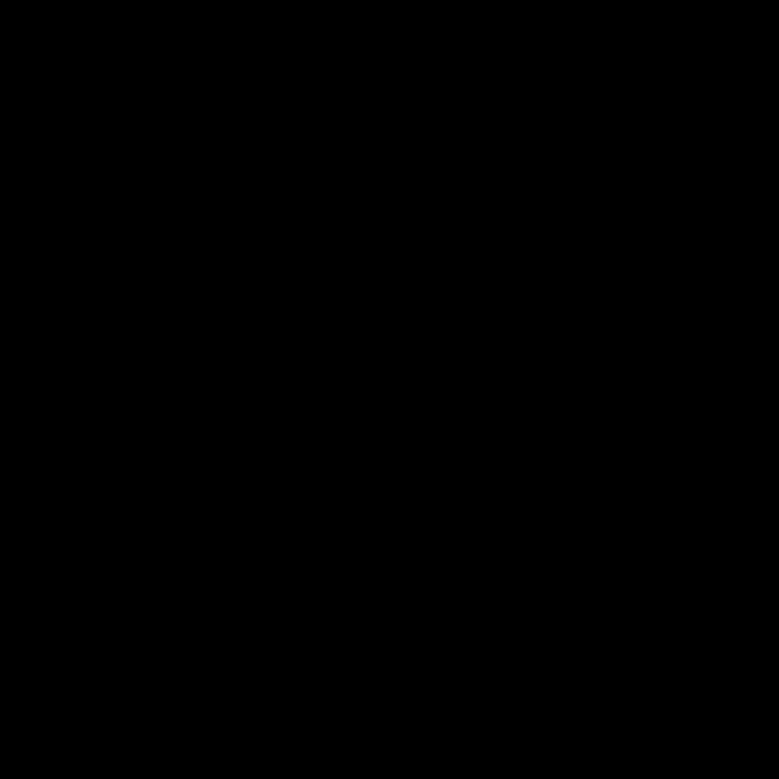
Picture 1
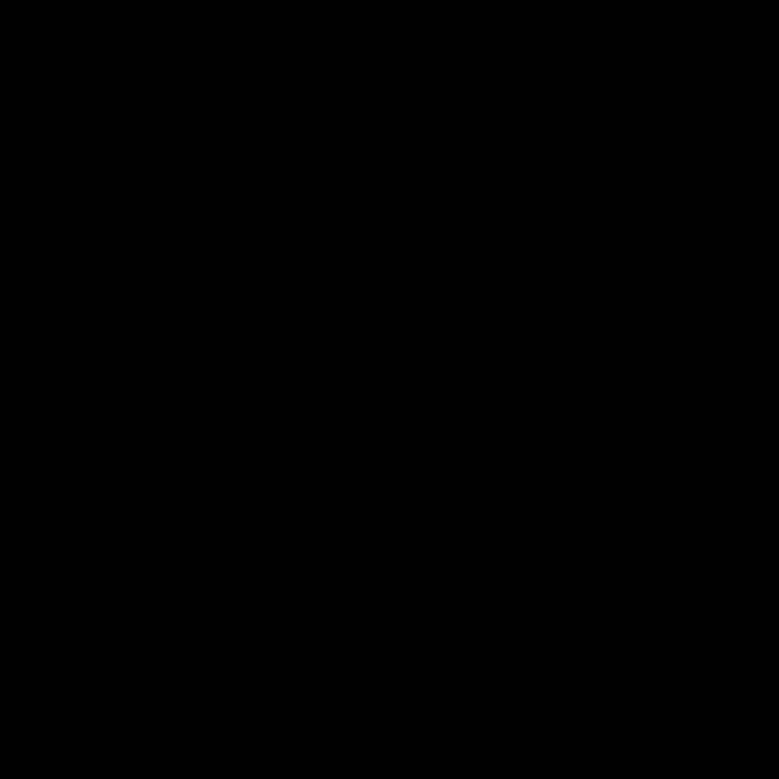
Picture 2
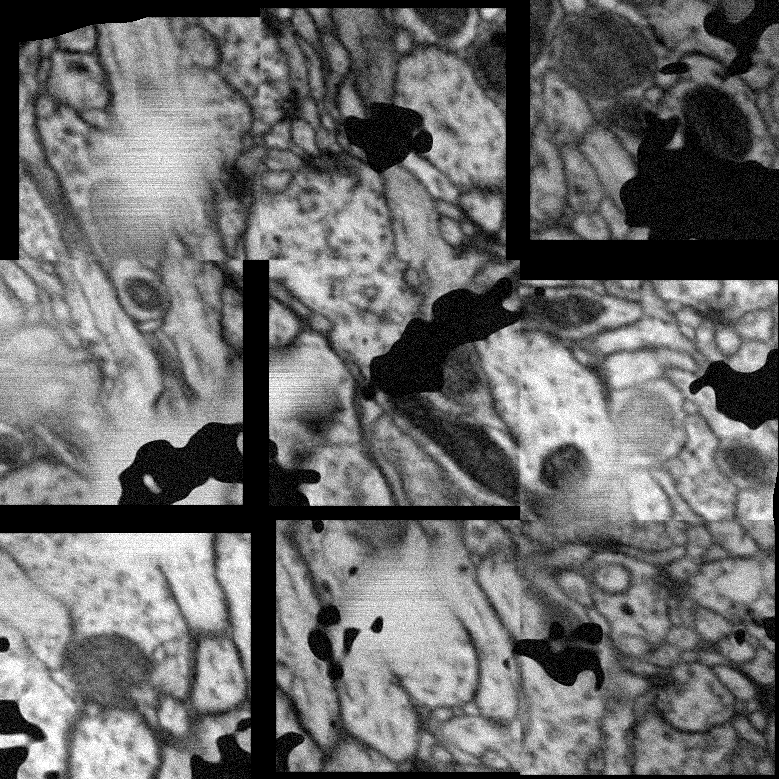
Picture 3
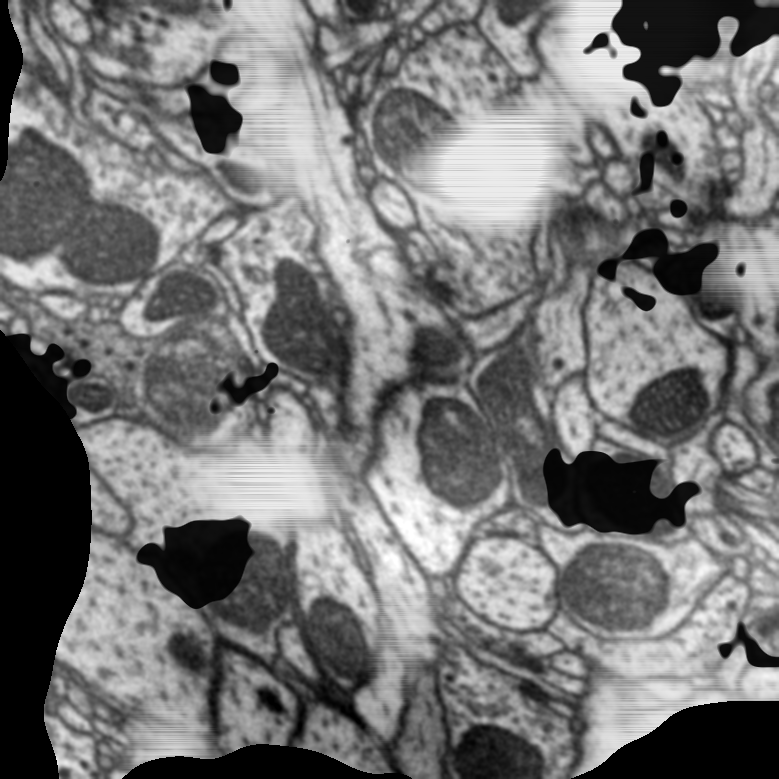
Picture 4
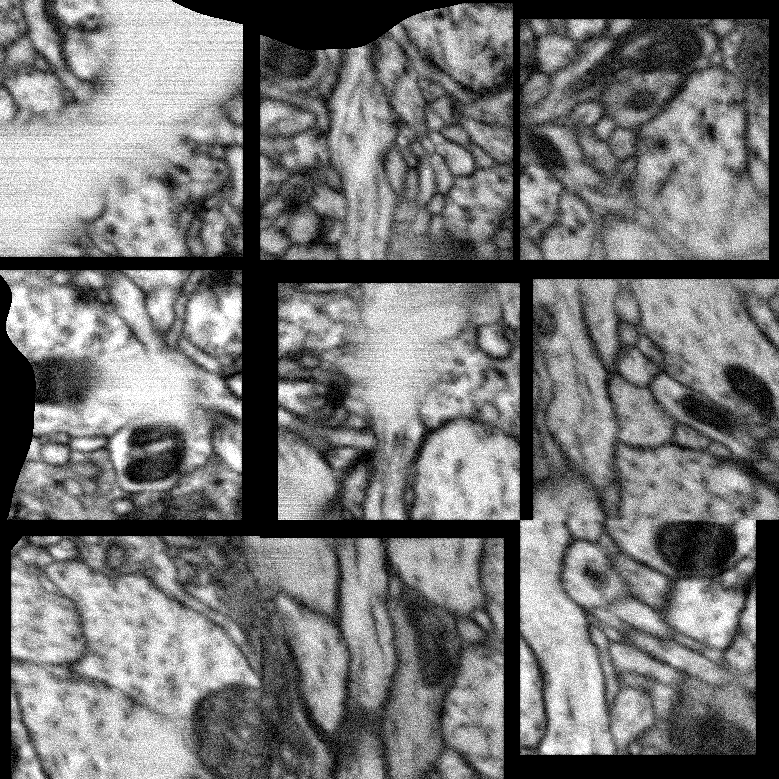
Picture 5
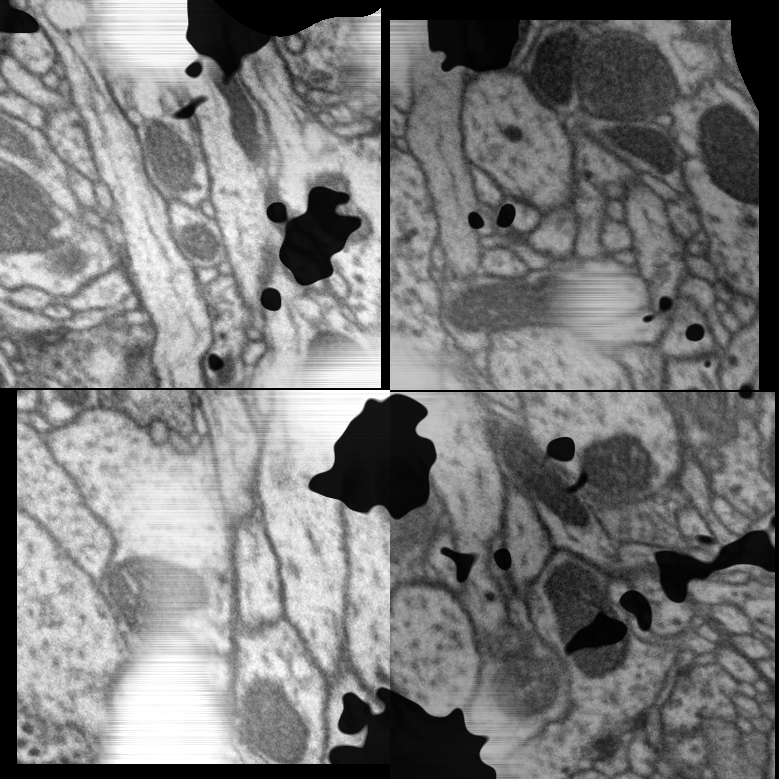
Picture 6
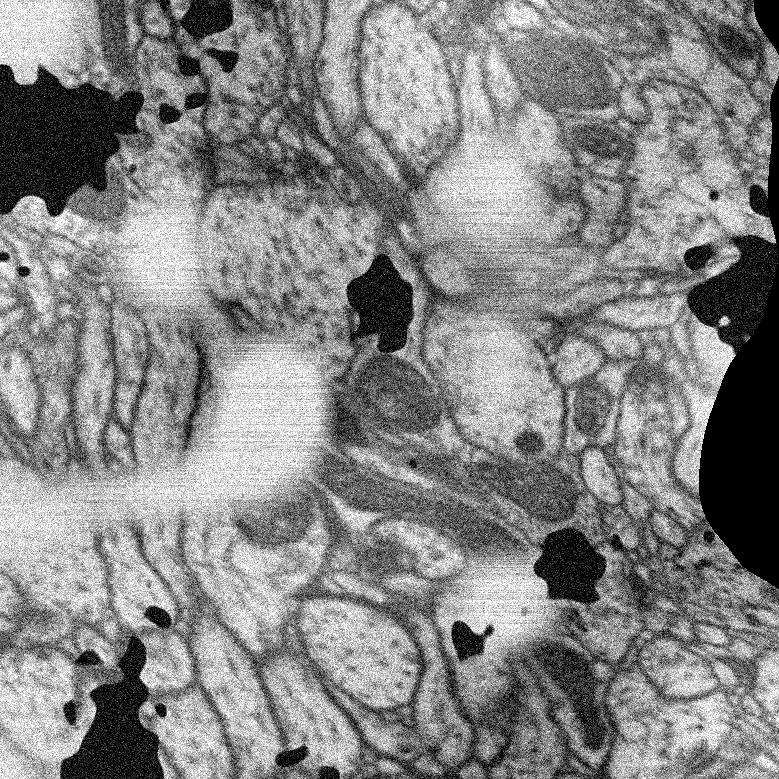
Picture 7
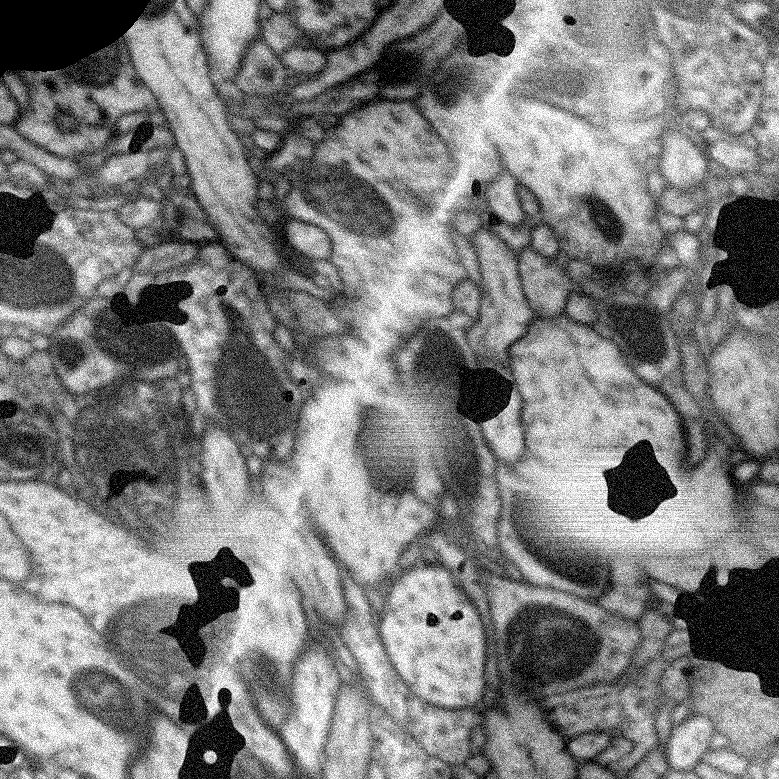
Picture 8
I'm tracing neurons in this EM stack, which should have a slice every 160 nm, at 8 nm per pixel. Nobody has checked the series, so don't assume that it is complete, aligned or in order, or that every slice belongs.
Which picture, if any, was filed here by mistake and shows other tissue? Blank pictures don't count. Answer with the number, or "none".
none

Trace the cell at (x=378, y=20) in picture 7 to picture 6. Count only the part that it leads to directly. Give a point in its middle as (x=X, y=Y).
(x=507, y=130)

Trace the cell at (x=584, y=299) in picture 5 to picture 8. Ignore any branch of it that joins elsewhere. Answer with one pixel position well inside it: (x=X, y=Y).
(x=505, y=314)

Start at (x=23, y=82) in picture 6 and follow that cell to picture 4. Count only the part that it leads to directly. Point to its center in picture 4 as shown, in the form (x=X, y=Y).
(x=165, y=6)

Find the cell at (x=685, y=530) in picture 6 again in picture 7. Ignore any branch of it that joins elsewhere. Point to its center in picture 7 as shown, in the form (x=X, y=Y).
(x=598, y=475)

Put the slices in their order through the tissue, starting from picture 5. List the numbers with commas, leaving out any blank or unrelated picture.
5, 8, 4, 6, 3, 7

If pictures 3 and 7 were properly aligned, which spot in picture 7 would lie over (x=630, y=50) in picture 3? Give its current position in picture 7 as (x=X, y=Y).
(x=588, y=71)

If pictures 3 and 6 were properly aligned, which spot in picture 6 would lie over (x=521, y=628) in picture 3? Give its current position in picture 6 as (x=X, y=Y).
(x=547, y=626)

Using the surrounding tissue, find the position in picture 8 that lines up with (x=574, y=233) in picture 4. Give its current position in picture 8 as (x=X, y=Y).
(x=500, y=278)

